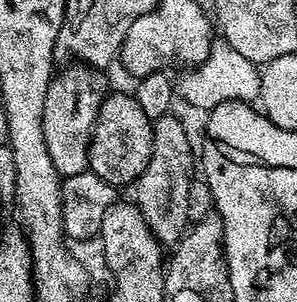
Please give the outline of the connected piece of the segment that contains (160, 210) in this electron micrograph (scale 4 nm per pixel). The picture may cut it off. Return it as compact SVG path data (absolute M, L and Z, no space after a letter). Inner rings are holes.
M176 114L160 116L158 120L153 121L153 149L143 174L135 182L135 203L149 224L153 237L162 246L176 245L185 235L190 223L187 198L191 182L195 179L193 160L195 164L195 148L193 152L189 132Z

